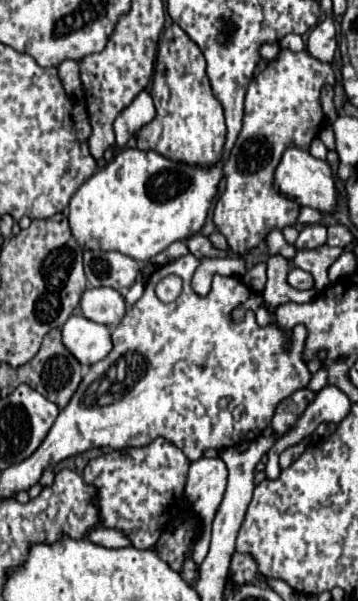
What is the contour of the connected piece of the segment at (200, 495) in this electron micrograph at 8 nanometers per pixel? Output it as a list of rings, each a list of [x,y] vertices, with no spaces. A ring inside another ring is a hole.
[[[202,457],[194,461],[188,471],[184,495],[192,511],[204,521],[203,534],[192,549],[192,559],[198,567],[209,551],[212,519],[218,511],[218,505],[222,503],[222,495],[226,489],[226,477],[228,477],[228,471],[220,457],[216,459]]]

